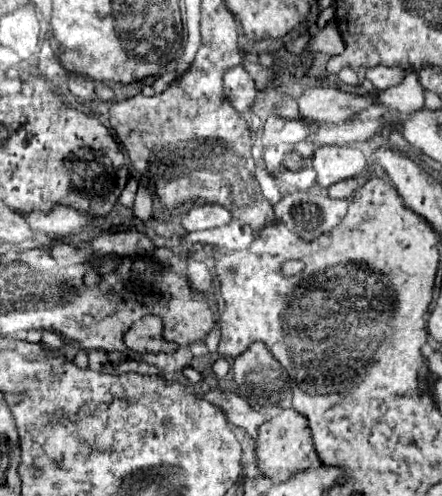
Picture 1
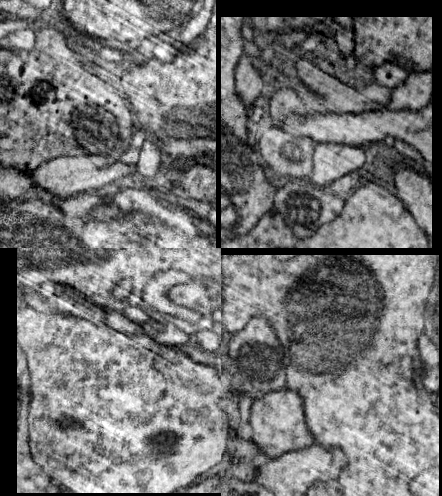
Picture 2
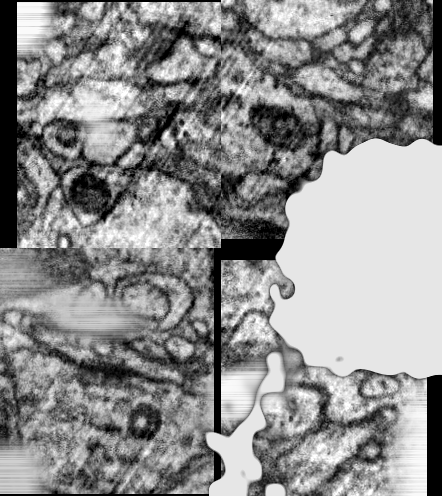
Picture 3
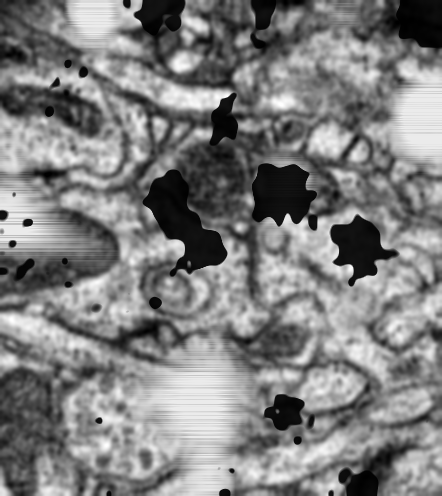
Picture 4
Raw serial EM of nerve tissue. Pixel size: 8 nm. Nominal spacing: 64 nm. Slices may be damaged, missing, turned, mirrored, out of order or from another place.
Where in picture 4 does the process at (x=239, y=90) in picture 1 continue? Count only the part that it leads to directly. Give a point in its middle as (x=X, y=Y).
(x=243, y=79)

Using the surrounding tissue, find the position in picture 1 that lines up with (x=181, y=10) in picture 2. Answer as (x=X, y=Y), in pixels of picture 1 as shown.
(x=165, y=46)

